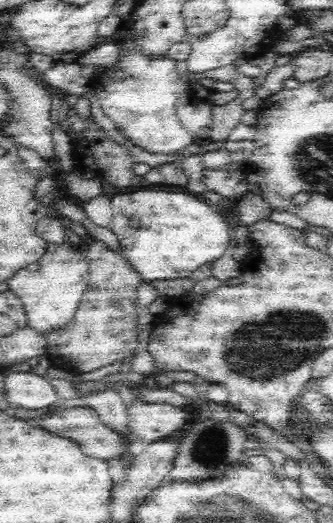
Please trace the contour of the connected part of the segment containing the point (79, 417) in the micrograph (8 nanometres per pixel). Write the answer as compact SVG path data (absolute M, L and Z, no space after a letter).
M88 406L66 408L60 412L52 412L50 416L42 418L42 420L36 419L30 422L48 432L56 433L56 436L68 437L70 440L75 441L82 449L82 452L91 456L91 458L110 461L112 458L120 458L120 456L126 454L126 443L122 439L122 433L118 433L108 425L104 425L100 421L98 413Z

